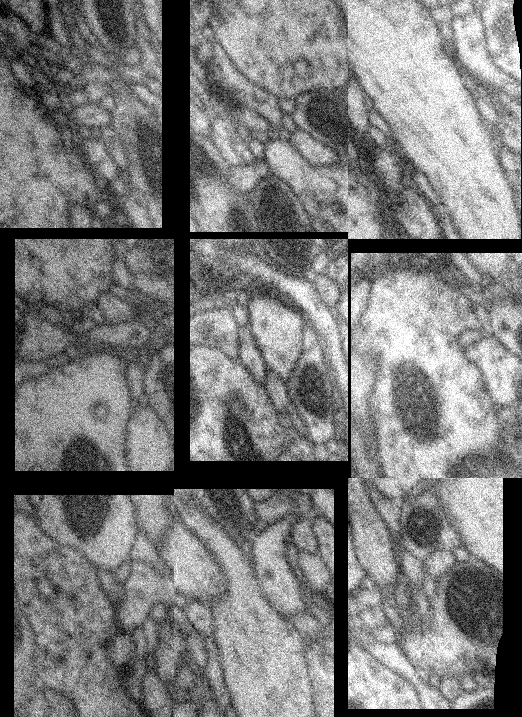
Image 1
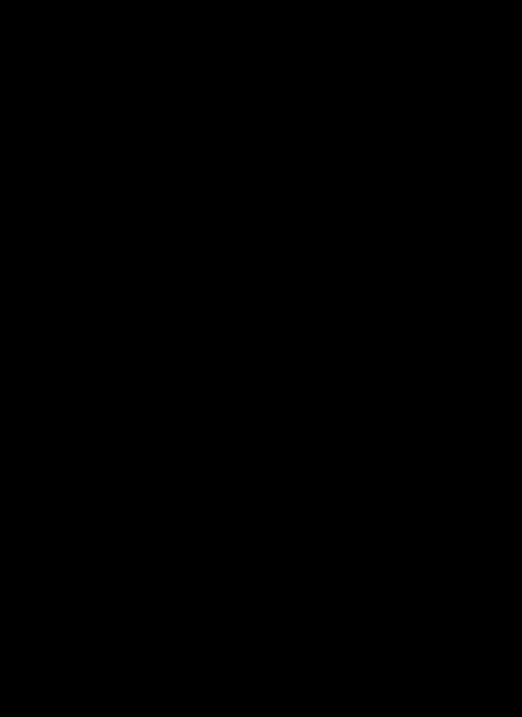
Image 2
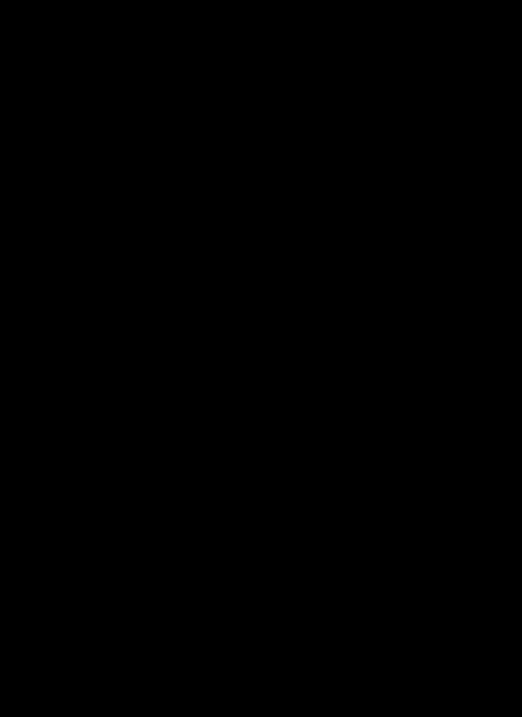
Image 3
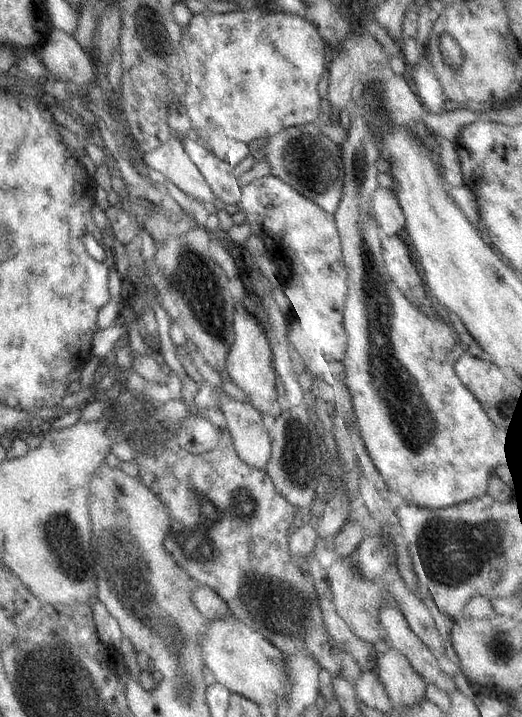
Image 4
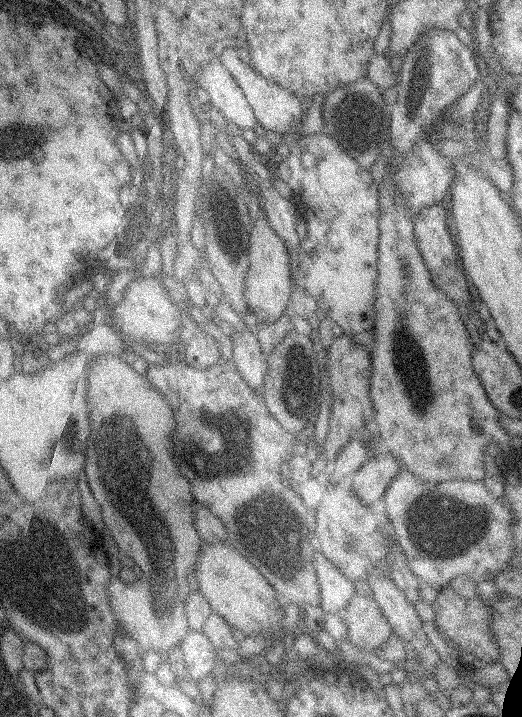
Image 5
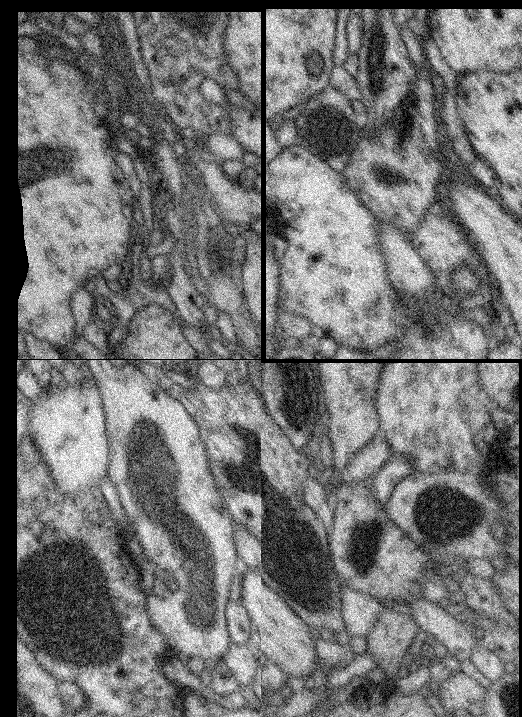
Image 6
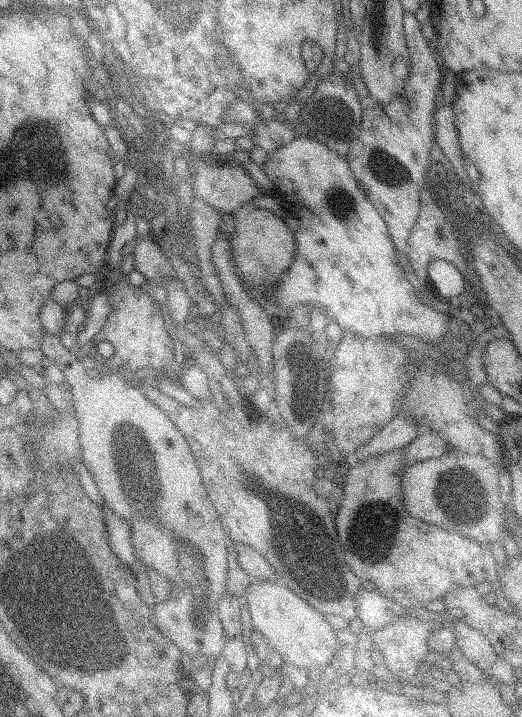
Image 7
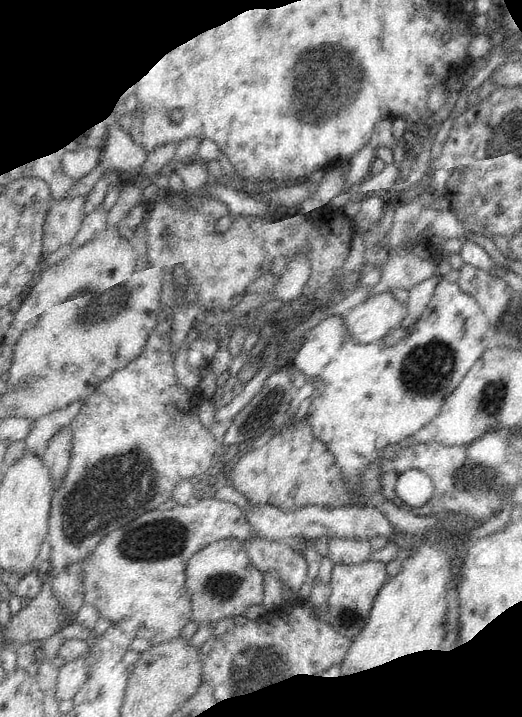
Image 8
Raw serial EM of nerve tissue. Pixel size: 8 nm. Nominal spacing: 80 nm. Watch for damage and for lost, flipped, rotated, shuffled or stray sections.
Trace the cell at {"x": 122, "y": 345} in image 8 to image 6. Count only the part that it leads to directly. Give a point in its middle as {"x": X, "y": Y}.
{"x": 155, "y": 449}

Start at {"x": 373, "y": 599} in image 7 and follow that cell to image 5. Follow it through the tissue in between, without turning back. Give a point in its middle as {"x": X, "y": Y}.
{"x": 335, "y": 591}

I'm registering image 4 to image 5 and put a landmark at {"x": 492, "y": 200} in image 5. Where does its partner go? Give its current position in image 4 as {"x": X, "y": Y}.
{"x": 450, "y": 228}

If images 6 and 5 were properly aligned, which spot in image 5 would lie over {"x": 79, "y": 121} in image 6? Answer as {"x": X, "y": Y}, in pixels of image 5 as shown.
{"x": 92, "y": 94}

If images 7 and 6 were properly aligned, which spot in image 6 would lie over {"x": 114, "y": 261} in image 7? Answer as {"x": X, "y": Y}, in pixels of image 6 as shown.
{"x": 134, "y": 264}

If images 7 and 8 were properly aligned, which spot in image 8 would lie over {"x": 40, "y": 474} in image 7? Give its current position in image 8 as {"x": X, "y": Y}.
{"x": 14, "y": 235}

